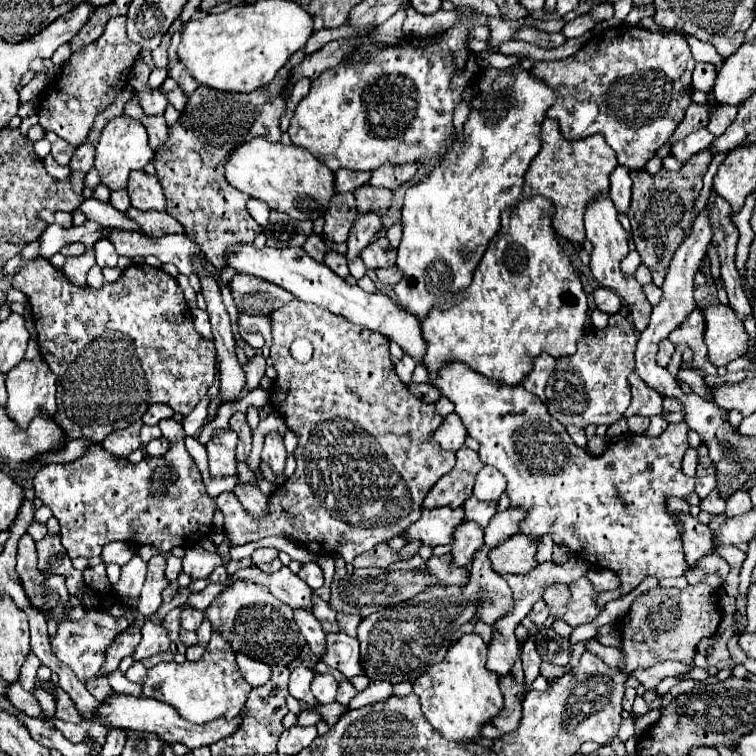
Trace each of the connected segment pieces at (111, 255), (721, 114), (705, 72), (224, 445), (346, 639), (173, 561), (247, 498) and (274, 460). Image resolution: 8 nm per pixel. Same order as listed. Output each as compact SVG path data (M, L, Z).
M109 239L95 243L95 258L99 267L117 267L119 255Z
M717 105L717 107L713 109L713 113L711 113L711 119L709 119L707 129L709 129L715 137L723 135L725 129L735 121L737 111L739 111L739 105L733 105L733 107L729 107L729 105Z
M697 63L693 69L693 89L709 91L715 83L715 67L709 63Z
M233 429L215 431L205 447L209 457L209 471L213 477L237 475L237 467L235 467L237 433Z
M345 633L327 635L327 653L323 655L321 661L341 671L347 679L355 675L365 675L359 661L359 641Z
M171 555L167 559L167 571L165 573L167 573L167 579L169 581L175 581L179 577L179 573L181 573L181 559L177 559L177 557Z
M239 483L233 493L241 499L243 507L251 513L251 515L265 515L265 501L267 497L263 495L263 491L253 485L253 483Z
M277 431L267 433L265 443L263 443L263 451L261 451L261 459L271 465L275 475L283 473L285 457L287 457L287 451L285 451L285 445L283 445L283 435L277 433Z

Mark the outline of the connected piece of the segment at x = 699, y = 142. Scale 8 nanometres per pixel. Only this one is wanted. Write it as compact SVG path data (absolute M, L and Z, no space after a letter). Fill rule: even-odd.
M697 129L697 131L693 131L691 135L687 135L685 139L677 141L677 143L673 145L673 149L671 149L671 155L673 155L675 159L679 159L679 161L687 161L691 155L695 155L695 153L699 153L701 149L709 147L713 139L715 139L715 137L713 137L707 129Z

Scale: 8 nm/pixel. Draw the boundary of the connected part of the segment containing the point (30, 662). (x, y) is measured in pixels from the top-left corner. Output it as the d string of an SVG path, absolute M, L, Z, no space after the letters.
M29 651L27 659L20 670L20 679L19 682L27 691L33 689L33 683L35 683L35 677L37 677L37 669L39 669L41 661L33 655L33 651Z

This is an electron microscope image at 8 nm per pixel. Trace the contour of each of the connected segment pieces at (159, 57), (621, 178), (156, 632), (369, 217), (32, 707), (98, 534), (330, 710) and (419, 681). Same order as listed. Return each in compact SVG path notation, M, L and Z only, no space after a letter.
M178 18L175 23L173 23L173 27L165 33L165 37L163 37L163 41L159 43L159 47L153 49L153 61L155 61L155 67L157 67L157 69L165 69L165 67L167 67L167 63L169 63L167 49L169 49L169 43L171 43L171 35L173 35L182 24L184 24L183 21Z
M617 167L611 175L611 199L615 203L617 213L627 213L631 205L631 179L625 167Z
M155 617L147 619L141 633L143 633L143 639L141 639L141 643L135 647L135 651L131 655L133 661L141 661L145 657L153 657L153 655L169 649L171 641L169 641L167 631L165 631L165 627L163 627L163 623L159 619L155 619Z
M369 211L367 215L359 215L349 231L347 259L355 259L361 253L361 249L367 247L381 229L383 229L383 221L379 213Z
M19 682L9 686L7 698L16 709L25 713L27 716L42 718L43 713L38 701L32 693L24 690Z
M163 419L159 423L163 437L169 439L171 449L163 457L143 459L139 465L131 465L127 459L115 459L101 445L95 445L73 463L49 463L43 465L35 479L35 495L53 511L61 525L61 543L71 559L101 555L103 545L111 541L129 541L133 545L155 545L161 551L171 551L173 547L197 545L211 533L211 519L217 509L213 497L209 497L195 461L185 449L183 425L175 419Z
M301 702L300 704L305 710L318 712L329 727L336 724L340 716L348 710L347 706L343 706L337 702L327 705L320 704L317 707L309 707L308 705L305 705L305 703Z
M465 635L447 651L447 655L441 663L427 667L427 671L413 681L413 691L421 701L421 711L423 711L425 719L429 719L429 723L437 731L441 731L441 735L449 741L475 743L481 737L481 727L491 723L503 709L503 695L501 695L501 689L499 689L499 675L485 667L485 655L487 655L487 645L481 641L481 637Z

